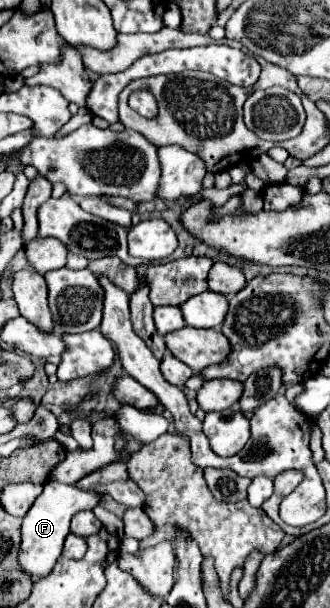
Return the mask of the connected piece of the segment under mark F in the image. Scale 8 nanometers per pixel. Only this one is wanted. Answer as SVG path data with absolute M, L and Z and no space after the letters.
M48 481L44 485L42 495L34 501L34 505L30 507L30 511L26 513L24 521L22 521L22 541L20 541L20 549L18 549L18 565L20 571L26 573L30 579L42 579L46 575L50 575L50 571L54 569L64 539L70 533L70 519L84 509L94 509L100 503L100 495L92 493L92 491L84 491L78 489L76 485L66 485L60 481Z

